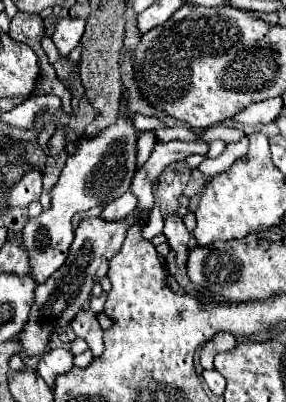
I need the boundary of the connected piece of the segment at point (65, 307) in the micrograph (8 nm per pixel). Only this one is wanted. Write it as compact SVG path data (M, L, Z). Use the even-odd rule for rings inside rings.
M130 213L124 221L104 221L100 217L92 217L92 219L84 219L78 225L66 265L62 265L62 269L58 269L46 283L36 287L36 301L30 311L30 319L24 327L24 331L20 333L22 349L30 357L42 353L46 343L50 341L52 333L62 329L64 325L68 325L78 315L82 305L90 299L92 285L106 275L110 259L118 253L124 237L126 237L126 229L134 223L134 217L136 217L136 213Z

